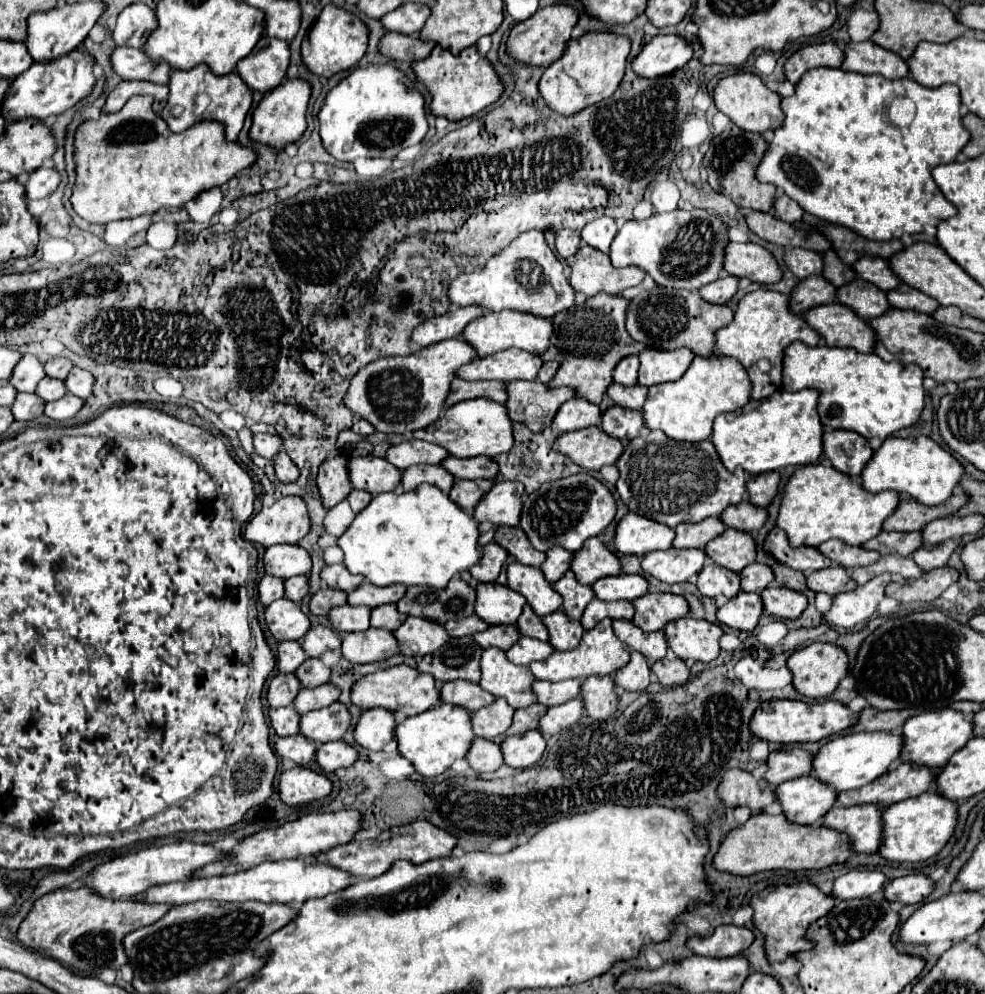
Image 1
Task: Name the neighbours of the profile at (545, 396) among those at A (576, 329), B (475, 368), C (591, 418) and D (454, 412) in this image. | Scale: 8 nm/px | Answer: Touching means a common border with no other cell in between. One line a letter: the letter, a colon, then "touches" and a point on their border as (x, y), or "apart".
A: touches (564, 386)
B: touches (521, 379)
C: touches (560, 406)
D: touches (508, 413)

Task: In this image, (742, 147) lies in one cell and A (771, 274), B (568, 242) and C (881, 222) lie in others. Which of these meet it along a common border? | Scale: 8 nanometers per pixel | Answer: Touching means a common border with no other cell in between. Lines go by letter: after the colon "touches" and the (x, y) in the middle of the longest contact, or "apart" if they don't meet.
A: apart
B: apart
C: touches (758, 166)

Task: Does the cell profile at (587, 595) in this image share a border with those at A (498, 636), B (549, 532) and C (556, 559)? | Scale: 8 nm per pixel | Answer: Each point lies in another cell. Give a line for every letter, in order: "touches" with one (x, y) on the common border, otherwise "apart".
A: apart
B: apart
C: touches (562, 576)

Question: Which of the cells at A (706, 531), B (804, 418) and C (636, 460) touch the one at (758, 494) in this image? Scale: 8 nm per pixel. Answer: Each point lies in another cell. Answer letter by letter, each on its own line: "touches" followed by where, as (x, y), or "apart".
A: apart
B: touches (763, 472)
C: touches (745, 485)

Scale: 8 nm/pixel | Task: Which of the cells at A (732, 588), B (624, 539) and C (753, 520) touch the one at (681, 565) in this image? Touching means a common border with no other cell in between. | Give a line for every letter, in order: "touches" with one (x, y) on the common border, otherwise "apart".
A: touches (703, 566)
B: touches (655, 550)
C: apart

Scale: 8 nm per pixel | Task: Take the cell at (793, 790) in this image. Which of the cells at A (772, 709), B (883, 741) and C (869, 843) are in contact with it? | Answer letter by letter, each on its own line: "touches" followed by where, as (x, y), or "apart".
A: apart
B: touches (823, 782)
C: touches (827, 812)

